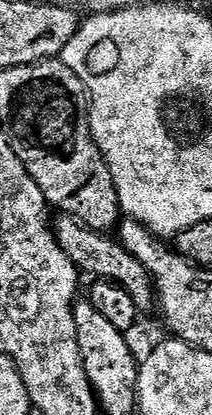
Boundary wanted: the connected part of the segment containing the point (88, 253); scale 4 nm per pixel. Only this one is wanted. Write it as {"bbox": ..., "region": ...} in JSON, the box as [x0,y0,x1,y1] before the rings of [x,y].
{"bbox":[52,214,156,310],"region":[[[65,214],[59,215],[53,221],[52,227],[58,245],[62,247],[64,254],[68,254],[68,258],[72,258],[79,273],[86,275],[87,272],[88,275],[94,276],[90,278],[120,284],[122,288],[128,290],[128,294],[132,294],[132,302],[136,302],[136,306],[140,310],[155,307],[156,293],[154,281],[150,278],[150,271],[115,237],[113,240],[113,235],[92,230],[84,222]]]}

